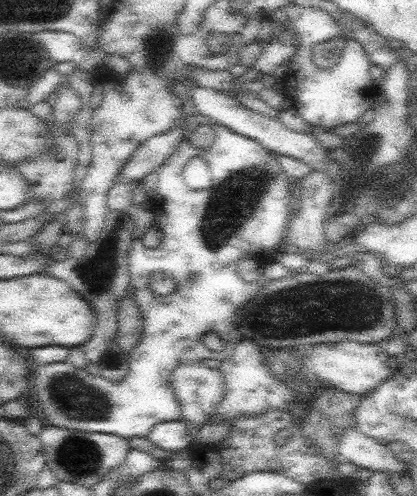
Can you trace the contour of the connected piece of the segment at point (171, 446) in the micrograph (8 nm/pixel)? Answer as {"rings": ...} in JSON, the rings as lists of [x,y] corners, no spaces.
{"rings":[[[182,419],[170,420],[169,422],[160,422],[145,440],[150,442],[153,447],[162,448],[169,453],[176,453],[176,451],[188,449],[195,443],[194,434],[188,430]]]}

